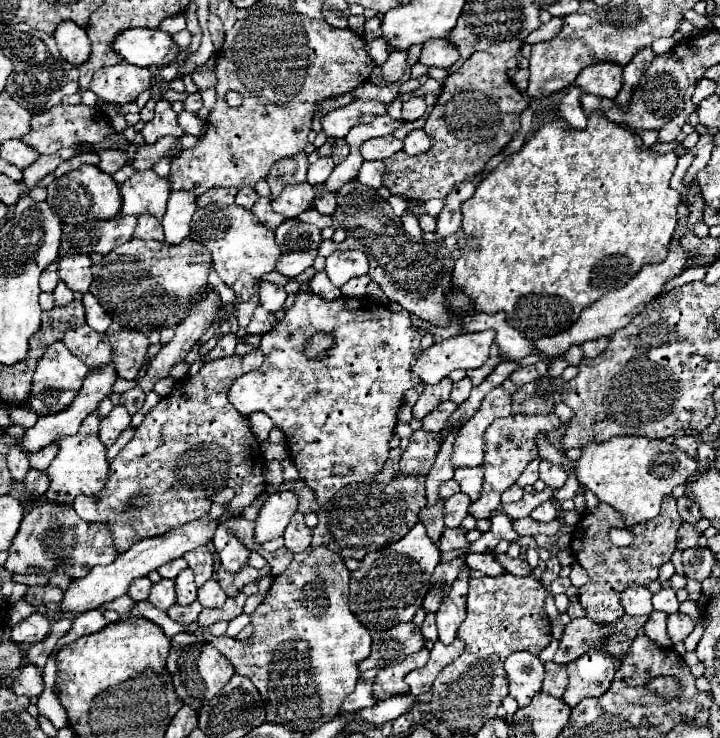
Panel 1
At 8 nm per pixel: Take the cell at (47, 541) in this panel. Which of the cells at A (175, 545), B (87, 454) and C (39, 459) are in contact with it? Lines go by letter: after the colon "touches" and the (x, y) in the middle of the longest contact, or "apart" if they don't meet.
A: touches (95, 566)
B: touches (56, 502)
C: apart

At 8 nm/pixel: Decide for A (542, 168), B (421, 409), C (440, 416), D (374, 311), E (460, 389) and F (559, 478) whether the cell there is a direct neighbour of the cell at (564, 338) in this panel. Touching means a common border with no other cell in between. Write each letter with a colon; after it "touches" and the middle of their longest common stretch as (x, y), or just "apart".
A: touches (611, 290)
B: apart
C: apart
D: apart
E: apart
F: apart

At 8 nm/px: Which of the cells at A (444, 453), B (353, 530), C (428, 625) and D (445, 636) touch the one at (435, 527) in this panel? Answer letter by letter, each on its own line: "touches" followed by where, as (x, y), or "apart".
A: touches (434, 504)
B: touches (420, 511)
C: apart
D: apart

